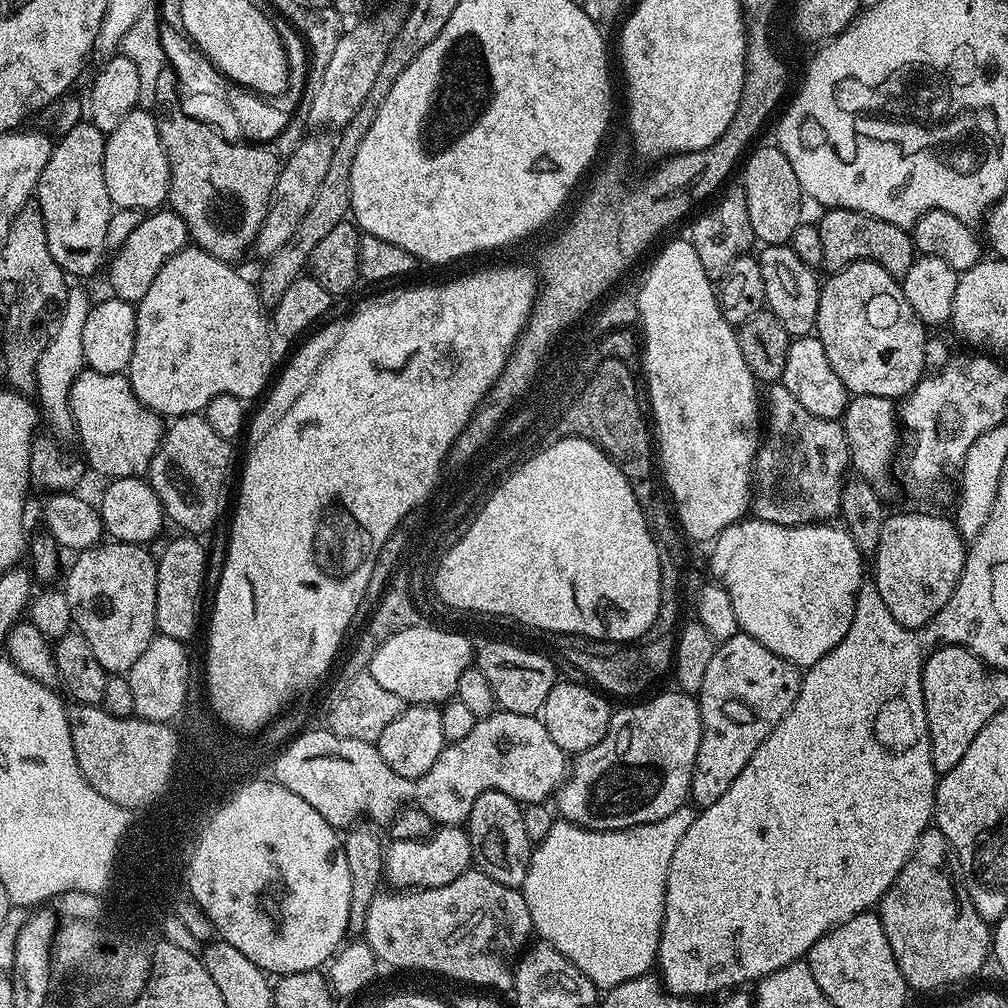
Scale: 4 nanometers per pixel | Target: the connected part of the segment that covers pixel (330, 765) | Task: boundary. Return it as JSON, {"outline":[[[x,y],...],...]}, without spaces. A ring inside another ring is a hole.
{"outline":[[[503,710],[493,711],[492,715],[477,719],[474,730],[466,734],[466,738],[445,743],[442,754],[438,754],[438,762],[426,770],[417,780],[402,778],[402,774],[394,774],[390,766],[382,758],[382,754],[370,740],[358,738],[342,738],[338,734],[327,730],[310,732],[304,730],[279,750],[271,761],[272,772],[276,783],[280,784],[290,794],[298,794],[330,826],[337,830],[347,830],[361,818],[376,826],[387,826],[392,823],[401,810],[415,805],[430,814],[433,825],[460,826],[465,823],[478,798],[483,792],[501,792],[510,794],[522,806],[530,804],[544,804],[564,783],[569,771],[569,757],[550,738],[550,730],[546,730],[543,719],[539,715],[527,716],[514,714]]]}

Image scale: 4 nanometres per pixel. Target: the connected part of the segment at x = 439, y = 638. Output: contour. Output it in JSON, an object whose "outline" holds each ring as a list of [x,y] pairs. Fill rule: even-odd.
{"outline":[[[407,628],[382,642],[367,666],[369,672],[390,694],[398,694],[405,705],[443,705],[453,699],[458,678],[474,660],[474,644],[460,632],[447,632],[444,628]]]}

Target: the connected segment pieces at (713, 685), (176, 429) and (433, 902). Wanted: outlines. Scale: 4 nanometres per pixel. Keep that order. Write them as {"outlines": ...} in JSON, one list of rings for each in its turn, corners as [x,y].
{"outlines":[[[[737,634],[717,647],[698,693],[702,734],[693,770],[690,795],[693,805],[703,809],[730,790],[730,782],[742,774],[758,746],[766,742],[774,726],[794,706],[801,679],[801,669],[795,664],[766,650],[762,642],[749,636]]],[[[200,414],[175,417],[165,427],[146,479],[158,494],[165,517],[185,533],[208,532],[219,522],[224,512],[224,487],[232,472],[232,447],[229,441],[214,434],[214,426]]],[[[471,868],[446,886],[380,889],[367,910],[362,934],[383,965],[434,972],[509,991],[515,983],[515,967],[533,932],[529,904],[523,893]]]]}

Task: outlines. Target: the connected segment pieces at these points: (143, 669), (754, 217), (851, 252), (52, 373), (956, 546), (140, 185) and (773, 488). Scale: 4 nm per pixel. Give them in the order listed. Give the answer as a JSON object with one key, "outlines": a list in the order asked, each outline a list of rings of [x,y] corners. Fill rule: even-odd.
{"outlines":[[[[159,634],[152,637],[150,646],[146,646],[145,652],[138,657],[138,662],[134,662],[132,669],[126,673],[130,691],[134,693],[134,710],[139,719],[172,722],[183,713],[189,653],[183,640]]],[[[775,146],[769,148],[753,147],[743,161],[744,181],[742,187],[746,194],[746,211],[750,213],[750,226],[756,240],[761,245],[788,244],[794,230],[802,223],[800,200],[802,193],[798,177],[786,159],[786,154]],[[748,160],[748,161],[747,161]]],[[[830,208],[823,215],[824,217],[818,220],[818,227],[822,234],[823,267],[828,268],[829,273],[839,272],[847,264],[859,260],[869,260],[878,262],[878,266],[882,266],[886,274],[903,278],[918,255],[916,245],[912,242],[911,231],[907,228],[899,228],[882,218],[845,208]]],[[[69,287],[68,300],[64,303],[64,311],[60,324],[56,327],[56,336],[46,346],[36,371],[36,388],[40,392],[40,408],[44,416],[57,428],[57,433],[73,427],[72,412],[68,409],[70,386],[79,372],[85,371],[86,365],[82,354],[82,326],[86,322],[86,314],[90,307],[90,299],[82,289]]],[[[900,512],[897,516],[885,515],[882,526],[882,538],[878,538],[878,546],[874,553],[876,559],[876,577],[874,583],[878,594],[882,594],[882,602],[886,602],[886,610],[894,614],[896,621],[905,630],[922,627],[946,602],[950,602],[950,594],[958,586],[958,578],[964,569],[968,557],[966,542],[955,523],[944,516],[931,516],[928,512]]],[[[137,106],[118,122],[113,132],[107,133],[104,142],[106,194],[110,194],[116,208],[133,208],[147,214],[167,201],[170,166],[156,122],[157,117],[151,111]]],[[[783,382],[767,385],[766,391],[766,419],[762,424],[762,439],[756,450],[751,515],[757,520],[791,528],[795,528],[797,524],[835,521],[840,516],[844,481],[850,472],[848,443],[843,423],[810,414],[810,410],[806,410],[806,406],[802,406],[802,402],[798,402],[798,398],[794,398],[794,394],[786,390]]]]}

